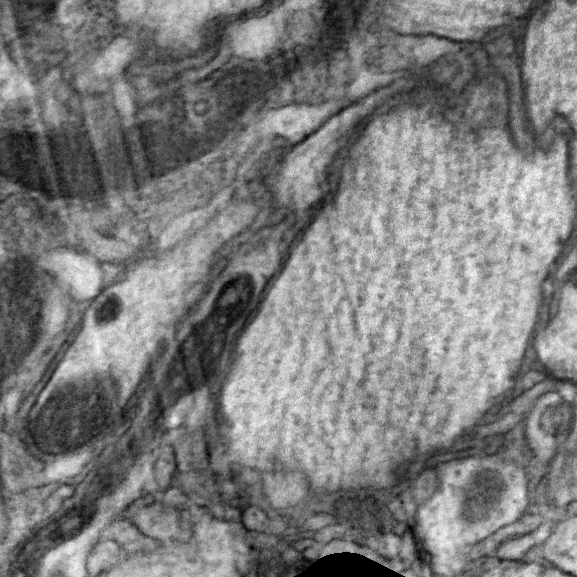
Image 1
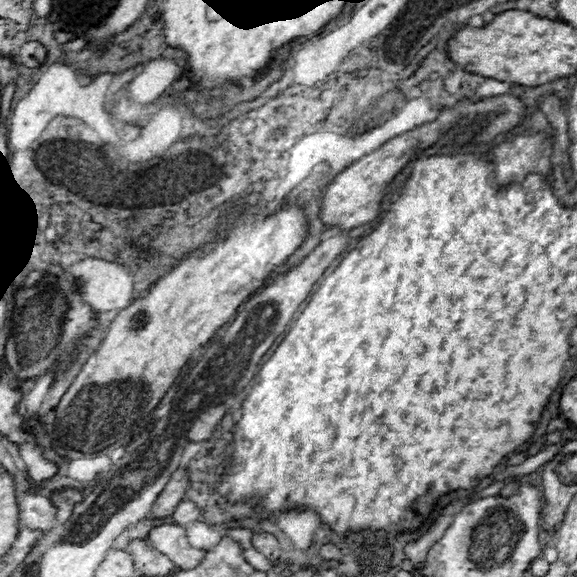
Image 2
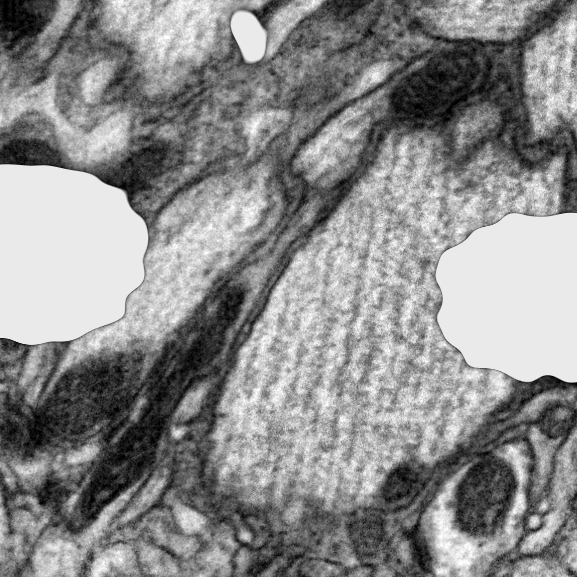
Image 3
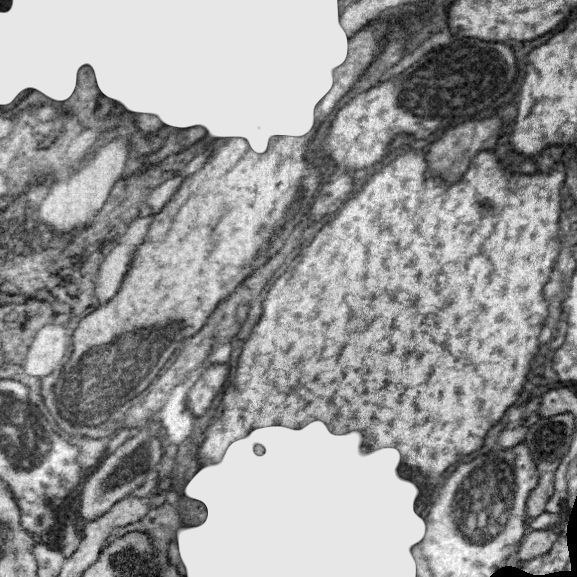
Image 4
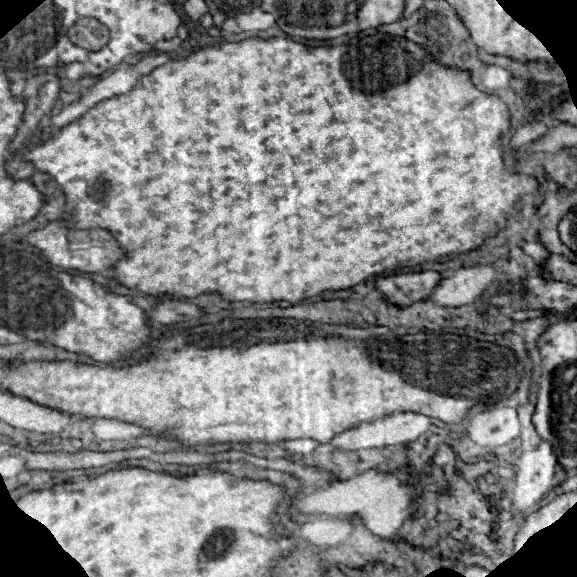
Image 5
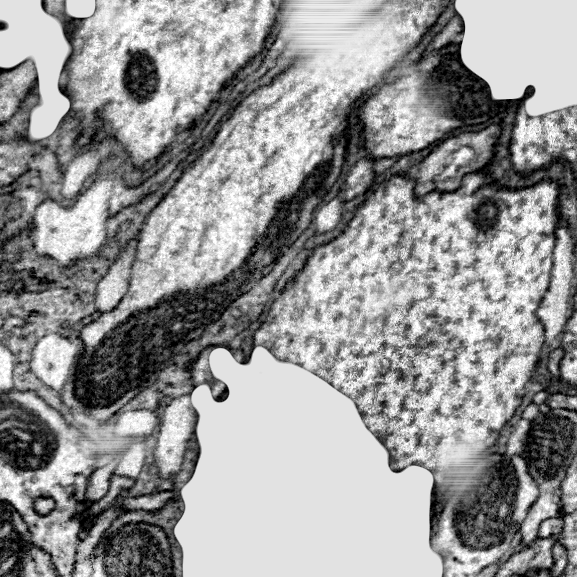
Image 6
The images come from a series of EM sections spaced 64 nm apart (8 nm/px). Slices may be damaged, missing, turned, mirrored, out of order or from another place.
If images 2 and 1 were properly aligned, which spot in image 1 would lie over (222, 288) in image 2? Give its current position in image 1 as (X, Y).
(191, 270)

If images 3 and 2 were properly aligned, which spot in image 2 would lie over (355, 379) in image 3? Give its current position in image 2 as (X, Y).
(376, 410)

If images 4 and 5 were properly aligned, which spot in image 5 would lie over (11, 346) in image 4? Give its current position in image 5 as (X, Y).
(513, 461)

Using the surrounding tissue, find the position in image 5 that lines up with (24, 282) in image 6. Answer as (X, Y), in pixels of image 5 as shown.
(456, 493)

